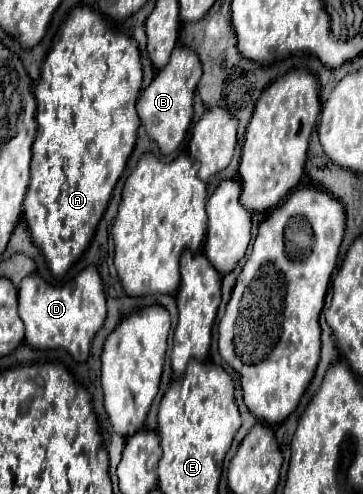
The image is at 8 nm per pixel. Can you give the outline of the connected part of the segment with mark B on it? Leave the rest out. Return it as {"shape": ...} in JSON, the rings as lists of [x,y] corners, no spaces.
{"shape":[[[176,46],[170,56],[170,62],[156,74],[152,84],[140,94],[136,110],[140,114],[140,120],[144,122],[148,136],[158,144],[162,154],[174,152],[190,128],[194,114],[192,108],[194,92],[200,76],[202,76],[202,66],[198,54],[186,46]]]}

